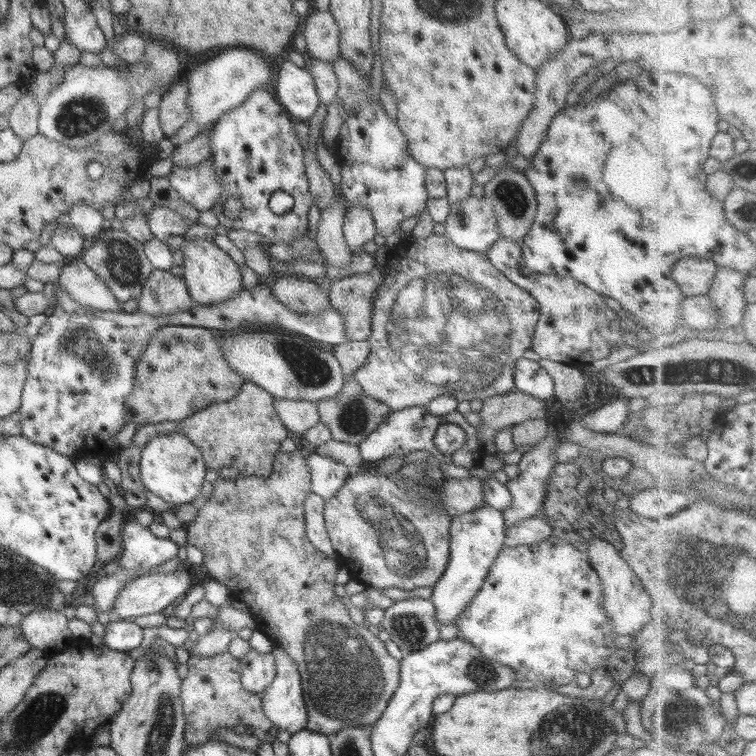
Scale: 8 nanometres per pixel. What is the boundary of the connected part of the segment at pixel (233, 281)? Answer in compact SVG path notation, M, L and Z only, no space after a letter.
M196 237L194 241L186 240L180 249L184 256L184 277L188 292L194 304L219 304L232 298L242 287L240 265L237 264L228 253L220 249L212 239Z

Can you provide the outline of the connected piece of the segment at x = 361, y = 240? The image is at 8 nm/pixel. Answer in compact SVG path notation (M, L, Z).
M363 204L348 208L343 221L343 235L353 250L362 249L366 242L378 236L372 213Z

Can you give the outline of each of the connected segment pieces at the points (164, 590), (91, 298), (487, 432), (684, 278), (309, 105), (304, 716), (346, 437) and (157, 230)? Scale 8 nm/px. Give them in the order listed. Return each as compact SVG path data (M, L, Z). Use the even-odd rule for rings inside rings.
M188 567L182 572L142 574L122 586L116 596L112 614L124 621L162 612L166 606L186 595L192 585Z
M74 262L61 270L59 285L82 306L116 312L122 303L110 292L106 283L85 263Z
M515 389L484 399L482 410L478 413L483 422L476 427L478 442L487 454L495 454L498 450L494 437L499 430L526 420L545 418L546 406L543 400Z
M686 257L675 266L675 279L688 297L708 295L720 266L710 257Z
M288 60L280 66L274 94L298 122L308 123L319 107L319 96L309 71Z
M274 646L272 654L275 656L277 673L261 696L262 710L276 728L292 735L306 729L309 721L300 673L293 658L283 648Z
M353 376L346 377L338 394L316 403L319 420L331 432L331 438L338 442L355 445L362 442L371 432L374 432L392 411L387 404L368 396Z
M160 206L152 208L145 218L147 219L153 238L157 238L167 245L170 236L184 236L190 229L190 226L180 213Z

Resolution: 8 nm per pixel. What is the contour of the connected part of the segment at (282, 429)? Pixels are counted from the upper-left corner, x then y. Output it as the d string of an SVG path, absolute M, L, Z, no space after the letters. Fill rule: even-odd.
M244 381L240 392L229 401L211 404L181 421L174 422L172 420L167 420L166 422L142 425L137 428L132 442L133 444L136 444L138 448L143 449L144 445L148 444L151 438L154 438L159 434L180 432L187 436L194 446L197 446L200 449L207 470L209 468L220 470L226 466L236 468L242 476L268 477L269 474L272 474L273 460L275 459L276 453L280 451L280 444L288 438L288 429L282 424L282 421L274 408L274 401L275 398L269 392L266 392L257 384Z

